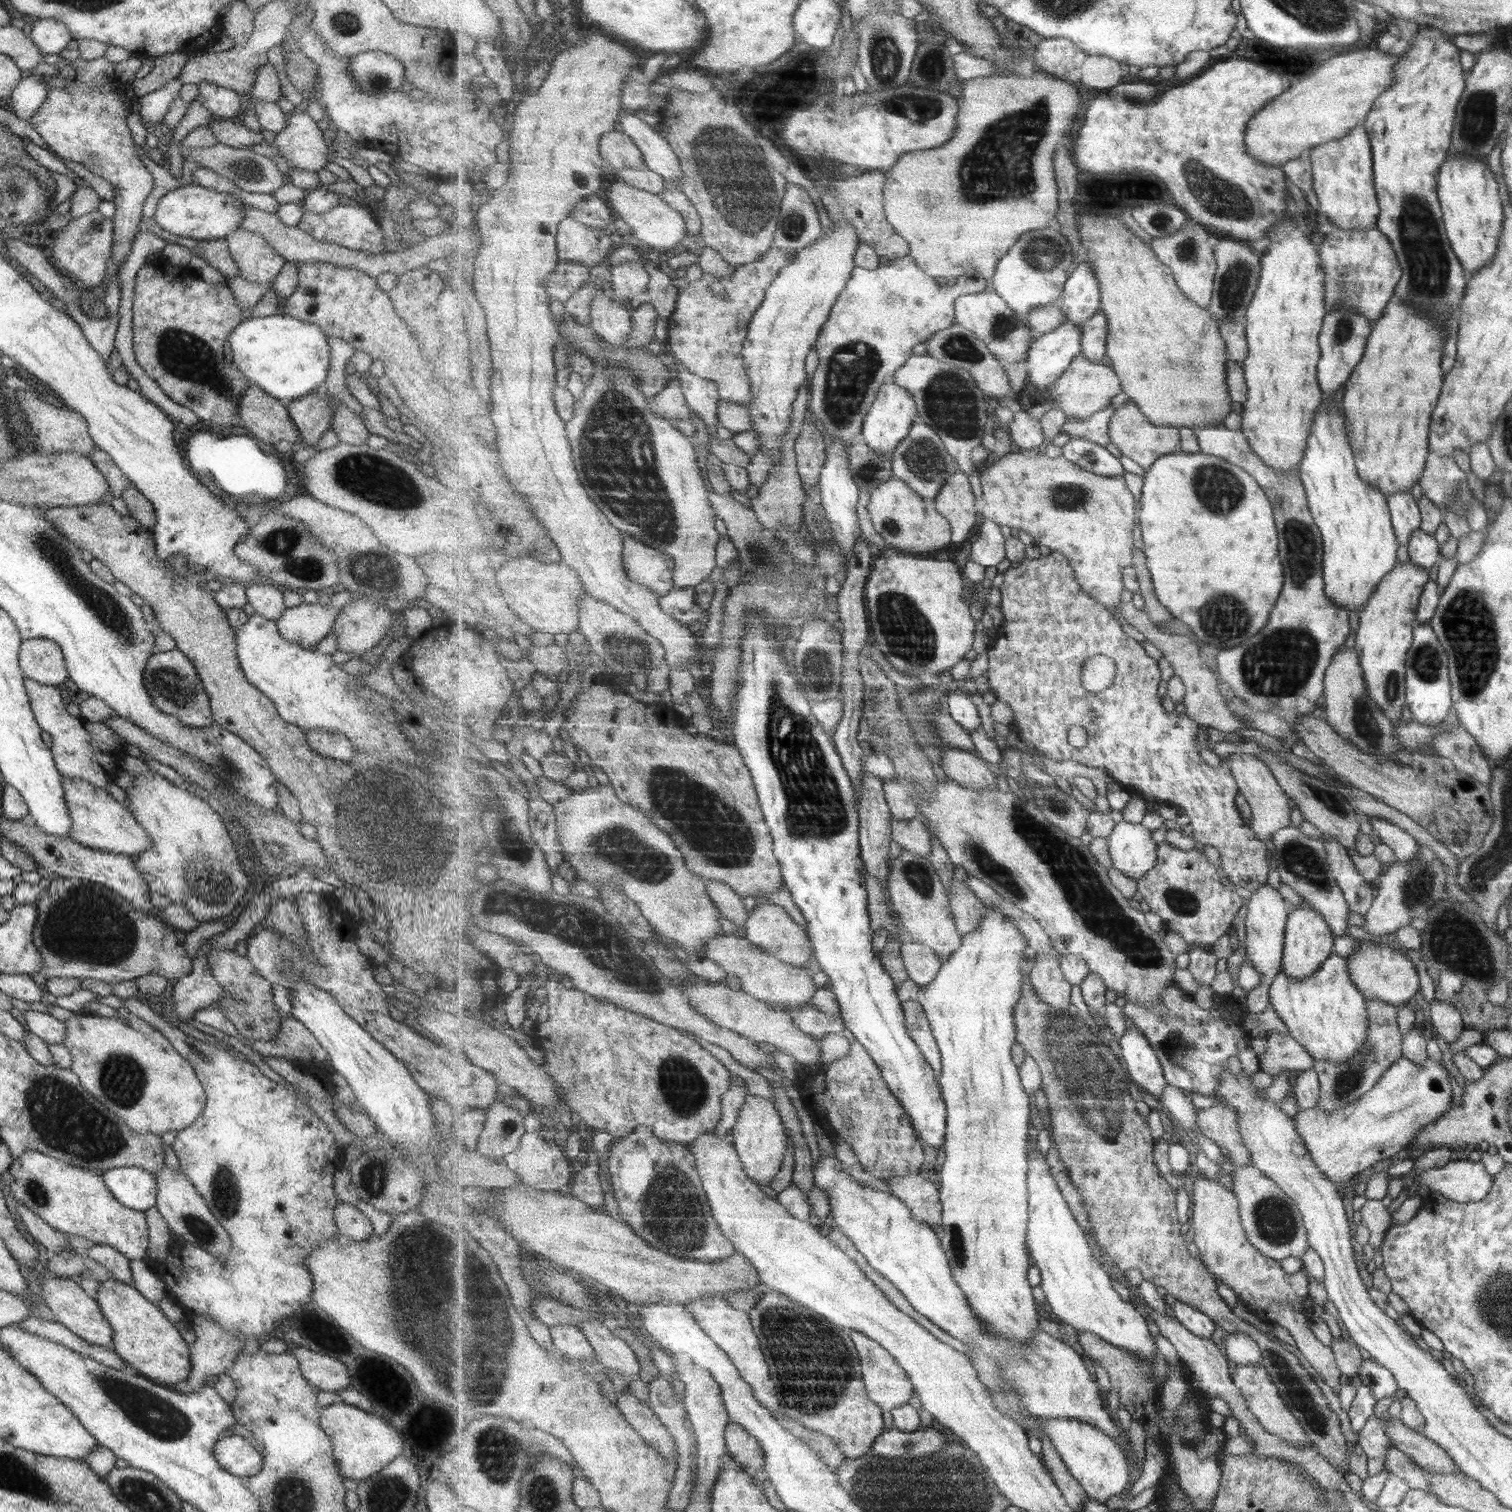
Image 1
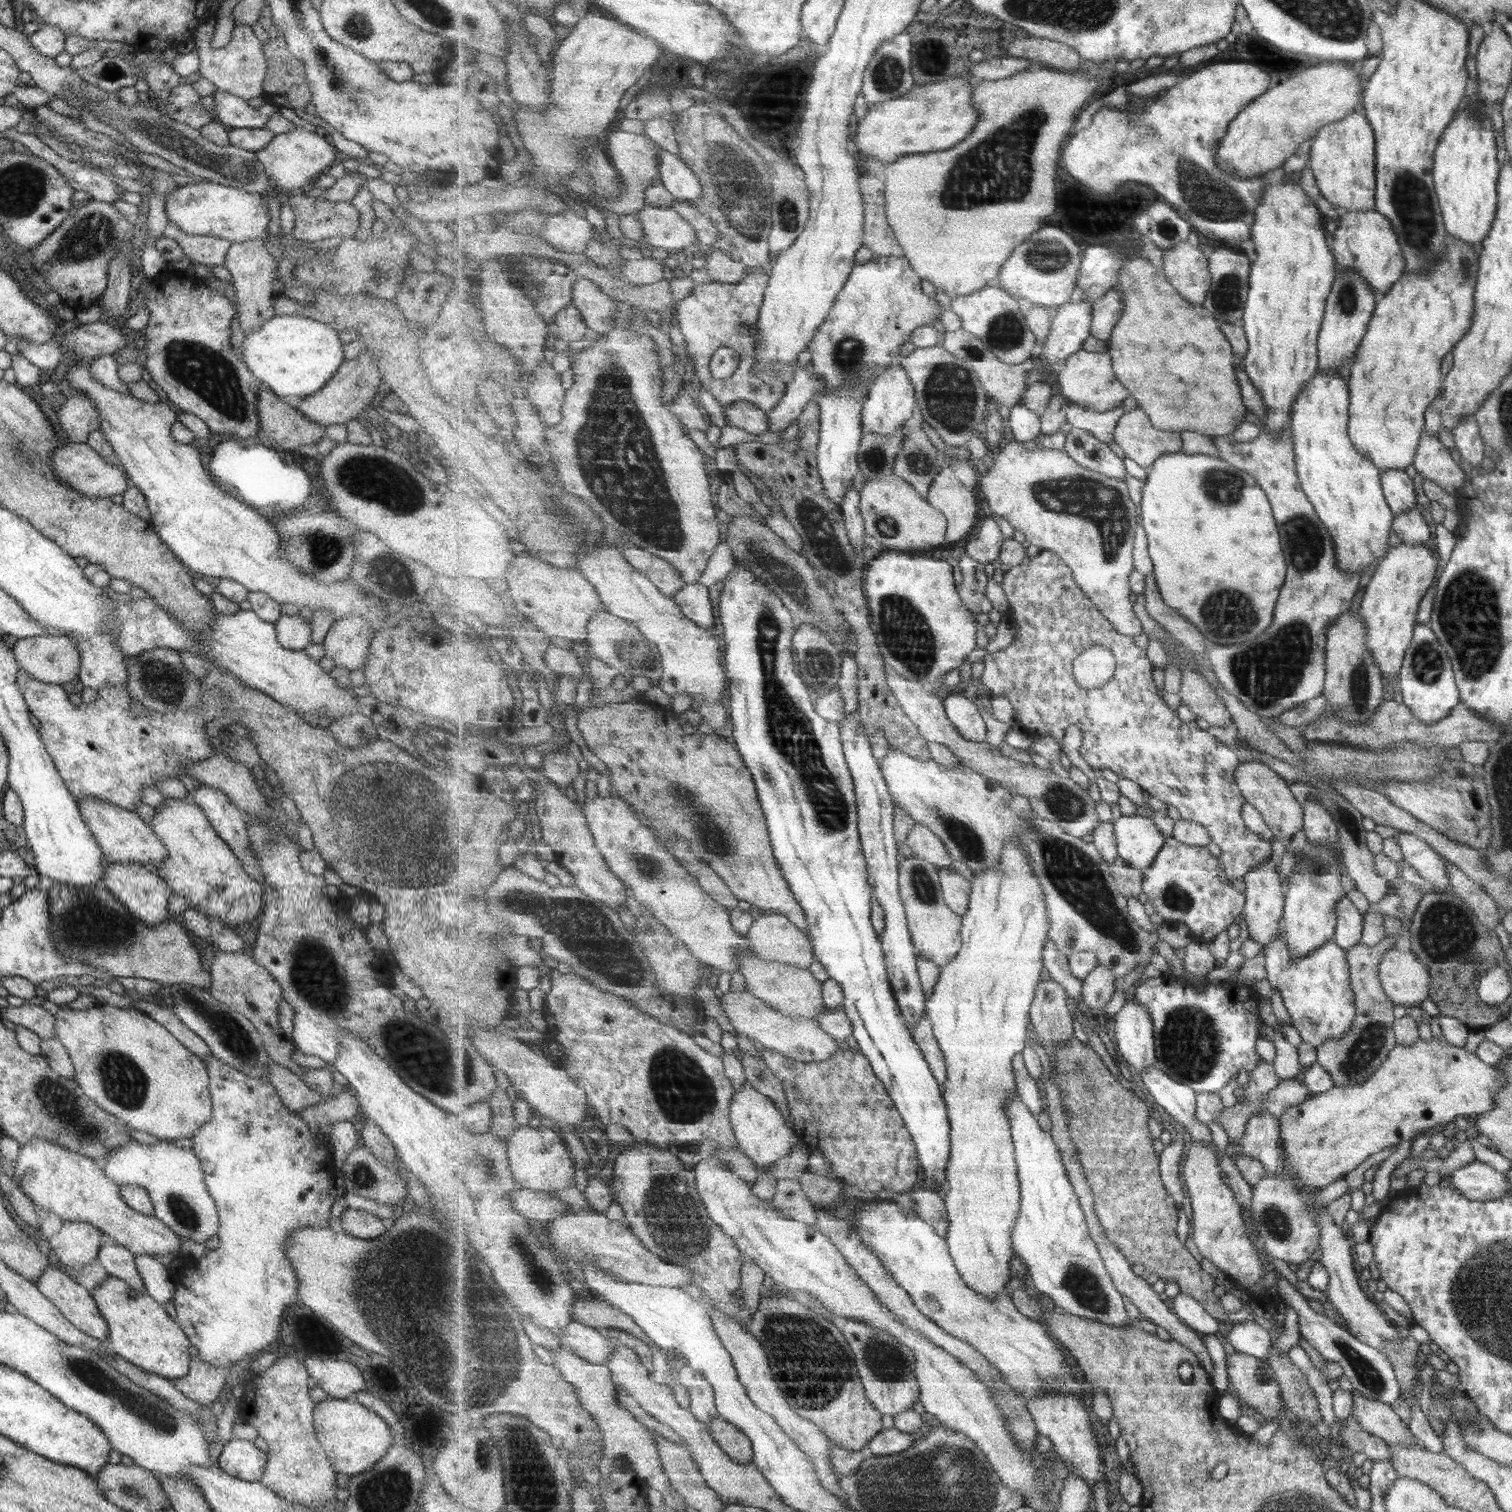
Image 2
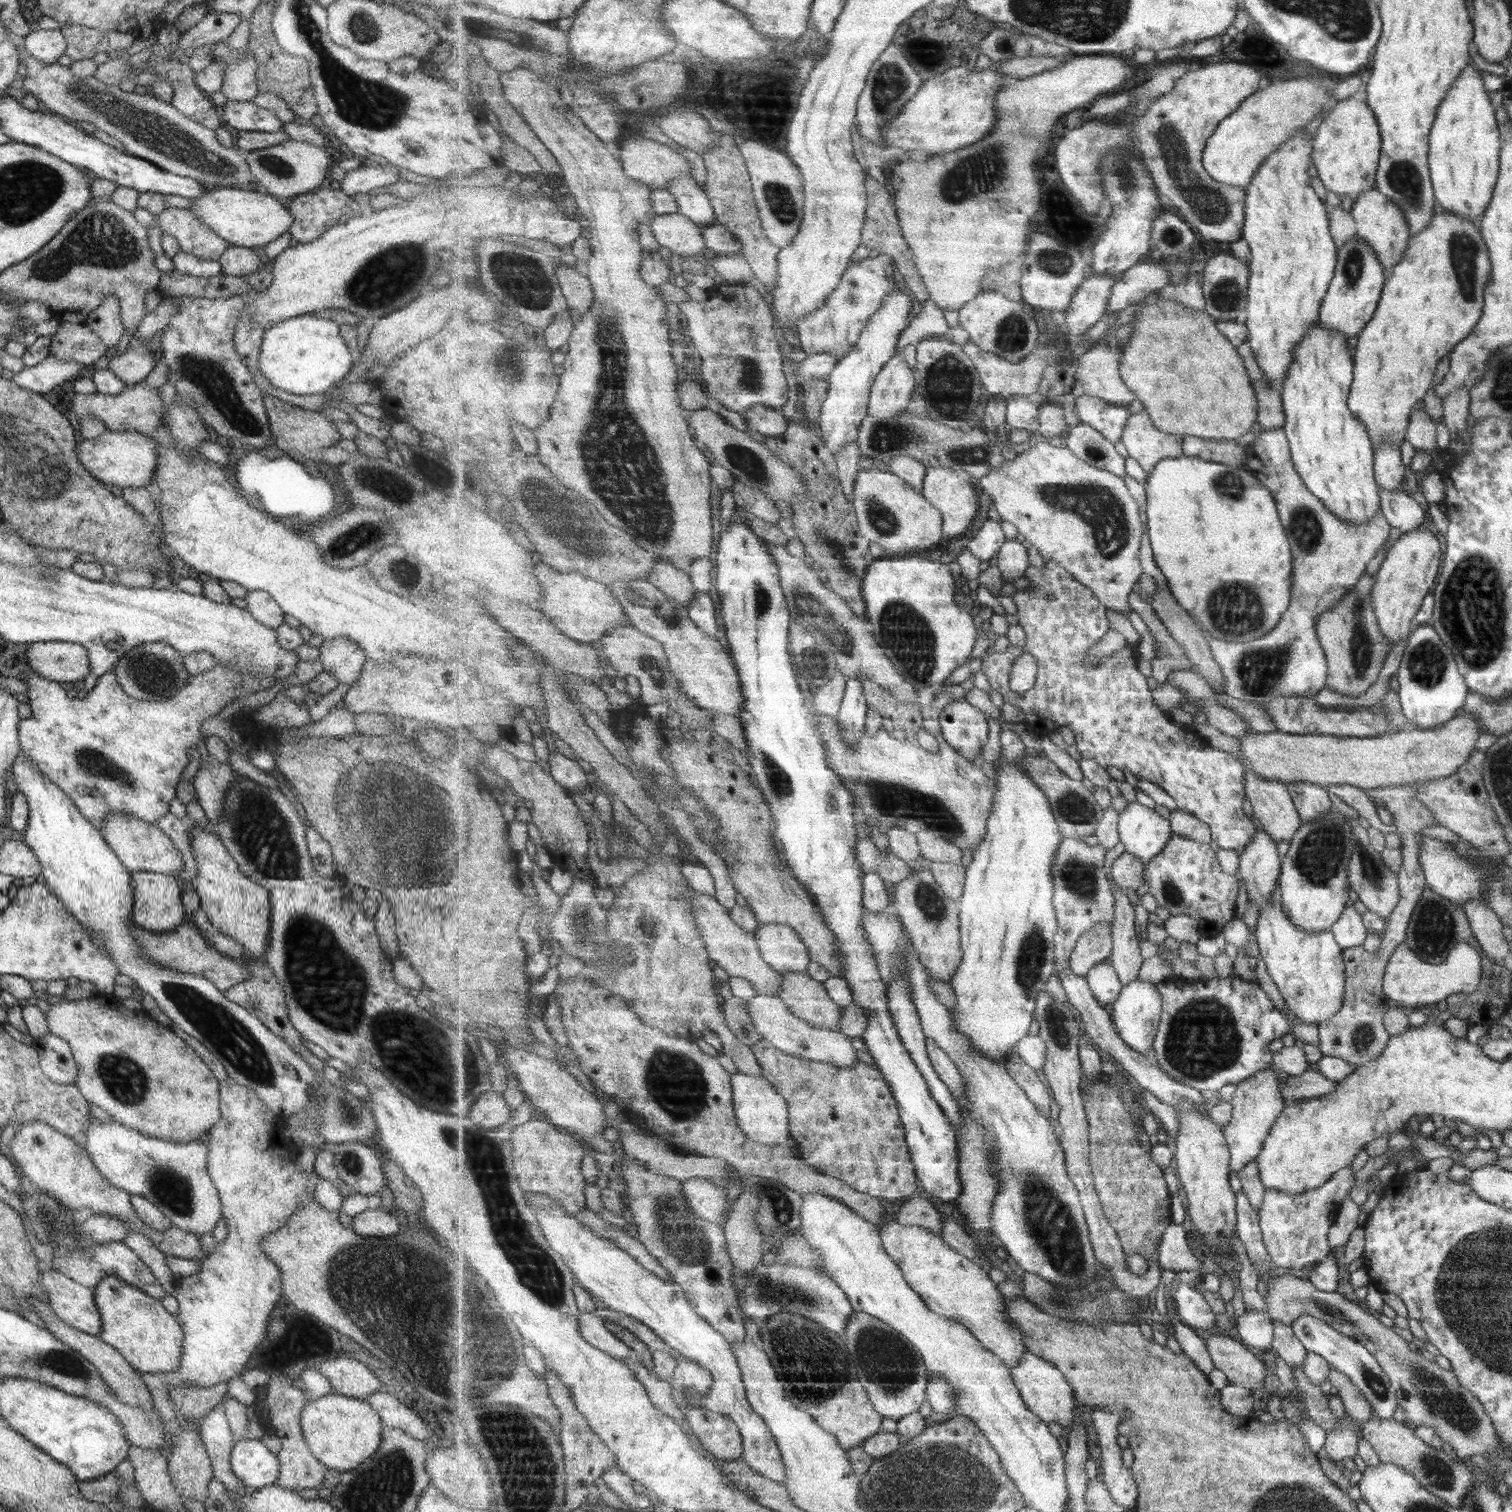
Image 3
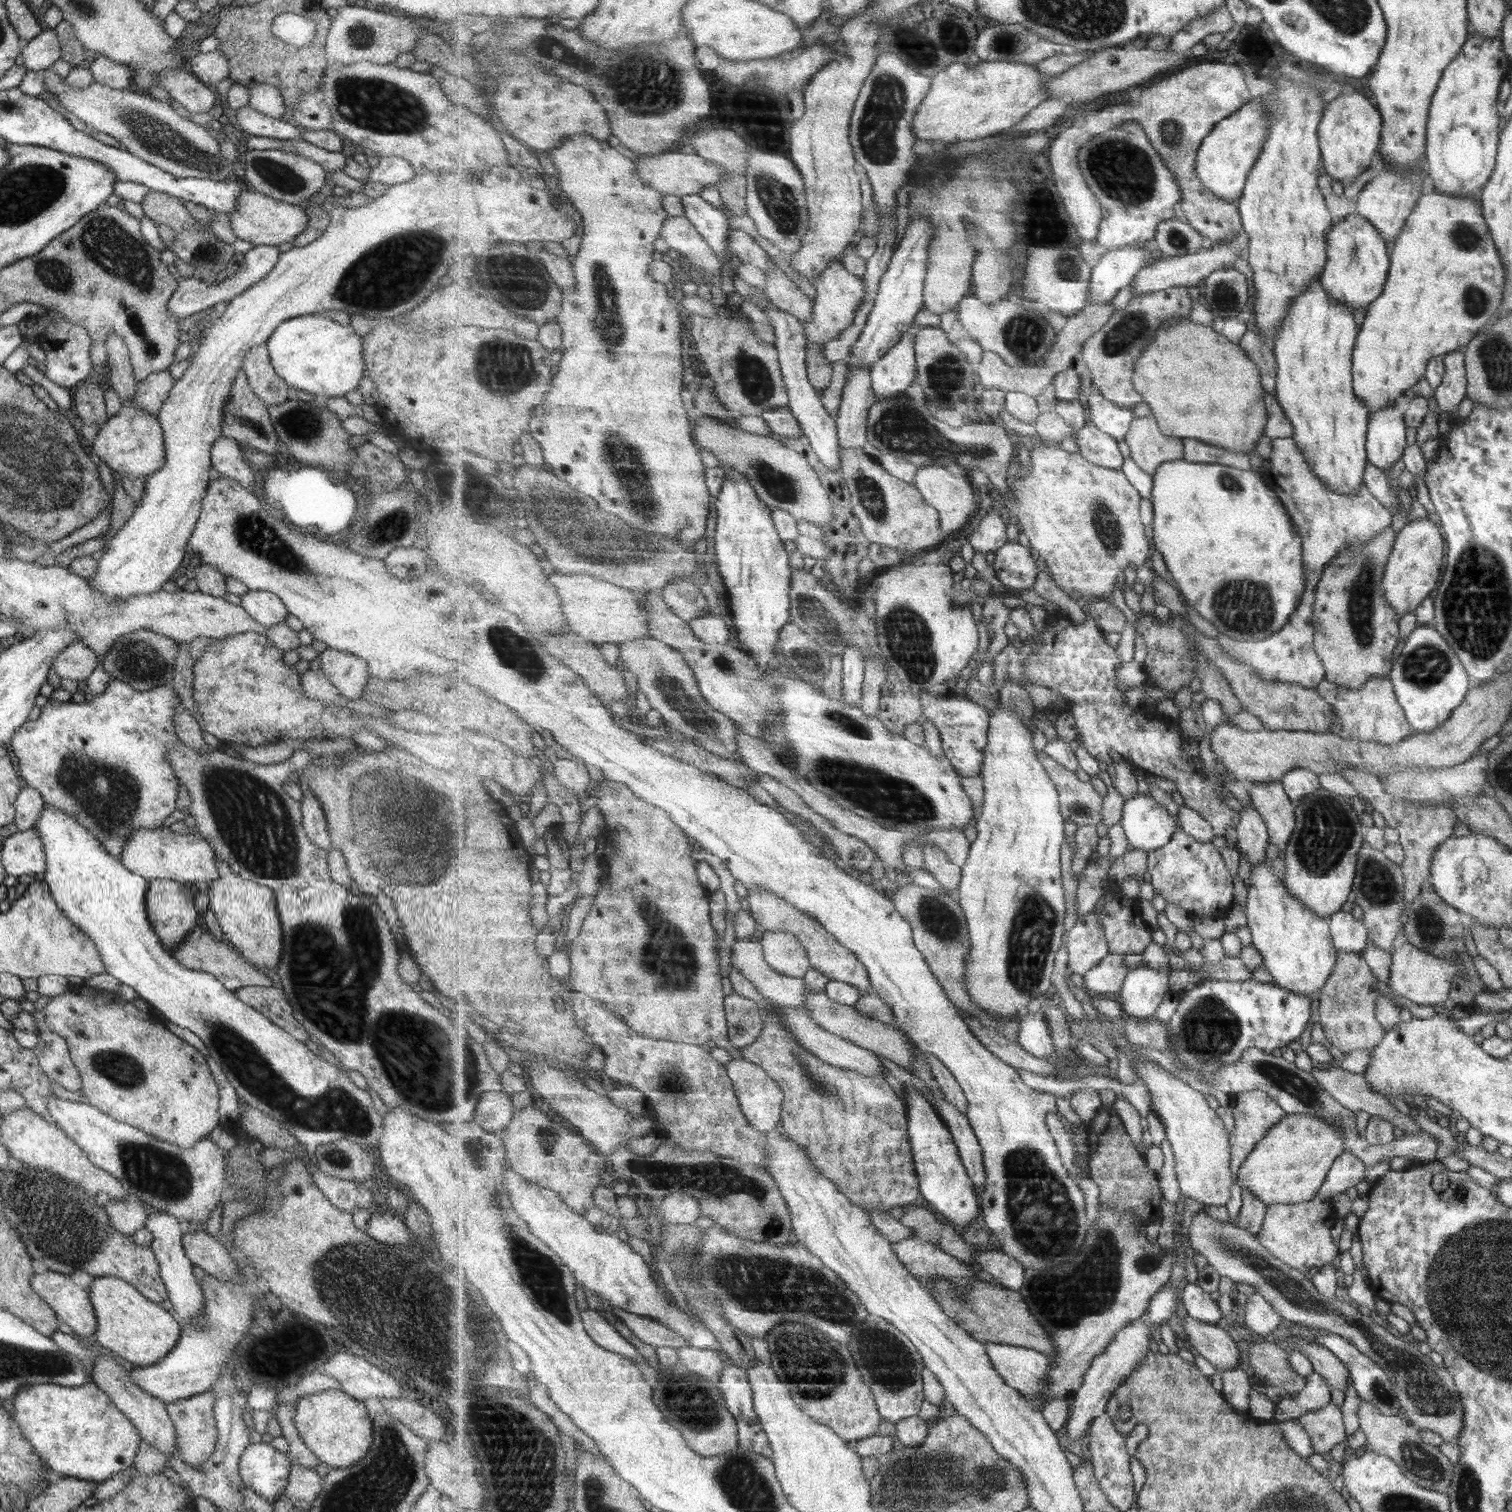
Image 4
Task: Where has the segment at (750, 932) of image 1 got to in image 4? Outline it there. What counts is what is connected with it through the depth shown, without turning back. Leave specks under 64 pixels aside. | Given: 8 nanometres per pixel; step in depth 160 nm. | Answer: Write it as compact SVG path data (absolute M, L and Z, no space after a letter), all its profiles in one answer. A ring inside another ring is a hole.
M765 931L760 943L764 946L767 962L781 974L805 979L808 970L813 967L808 951L797 935L783 931Z

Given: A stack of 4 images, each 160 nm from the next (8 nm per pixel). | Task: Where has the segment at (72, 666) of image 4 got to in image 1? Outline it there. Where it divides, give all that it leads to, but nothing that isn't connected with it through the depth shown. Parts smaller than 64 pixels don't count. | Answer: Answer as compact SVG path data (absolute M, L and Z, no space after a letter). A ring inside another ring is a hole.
M46 638L22 640L17 656L24 678L51 687L56 687L67 678L59 646Z

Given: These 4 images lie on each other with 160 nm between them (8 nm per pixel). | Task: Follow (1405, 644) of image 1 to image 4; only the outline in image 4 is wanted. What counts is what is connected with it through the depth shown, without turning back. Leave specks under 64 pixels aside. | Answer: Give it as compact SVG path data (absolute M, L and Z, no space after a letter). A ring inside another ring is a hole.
M1426 517L1409 521L1397 531L1383 569L1380 589L1384 599L1400 617L1414 610L1436 588L1443 556L1443 537L1439 527Z

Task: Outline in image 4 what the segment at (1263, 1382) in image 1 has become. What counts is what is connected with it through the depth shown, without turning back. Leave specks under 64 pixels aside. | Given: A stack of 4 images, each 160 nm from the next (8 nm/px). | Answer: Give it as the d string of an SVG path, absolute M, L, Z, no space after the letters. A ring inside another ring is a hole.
M1186 1315L1181 1327L1194 1353L1203 1356L1219 1373L1239 1368L1241 1352L1235 1344L1236 1336L1225 1325Z

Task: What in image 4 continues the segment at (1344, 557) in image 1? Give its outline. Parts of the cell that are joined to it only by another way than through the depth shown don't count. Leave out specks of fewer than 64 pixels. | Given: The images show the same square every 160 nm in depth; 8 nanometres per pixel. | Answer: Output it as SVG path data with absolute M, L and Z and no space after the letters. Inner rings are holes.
M1314 278L1304 291L1292 300L1280 328L1273 336L1273 354L1276 359L1276 383L1273 395L1285 418L1290 423L1296 446L1310 465L1312 473L1329 489L1339 495L1351 497L1362 484L1366 463L1364 449L1368 414L1361 399L1353 395L1351 378L1352 348L1355 344L1353 310L1331 298Z

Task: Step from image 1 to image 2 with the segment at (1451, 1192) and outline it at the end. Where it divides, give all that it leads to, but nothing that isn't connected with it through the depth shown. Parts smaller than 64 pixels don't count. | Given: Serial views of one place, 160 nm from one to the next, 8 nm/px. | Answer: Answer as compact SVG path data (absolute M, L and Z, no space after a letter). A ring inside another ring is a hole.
M1475 1160L1449 1172L1448 1177L1451 1186L1473 1201L1499 1198L1510 1188L1503 1172L1495 1172L1488 1164Z

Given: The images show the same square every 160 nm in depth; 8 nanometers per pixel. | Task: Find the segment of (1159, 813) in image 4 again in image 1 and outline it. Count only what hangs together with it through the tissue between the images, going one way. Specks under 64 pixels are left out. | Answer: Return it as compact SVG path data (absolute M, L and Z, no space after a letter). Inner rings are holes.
M1123 819L1108 837L1114 868L1137 882L1155 868L1159 859L1160 844L1155 844L1151 832L1143 824Z

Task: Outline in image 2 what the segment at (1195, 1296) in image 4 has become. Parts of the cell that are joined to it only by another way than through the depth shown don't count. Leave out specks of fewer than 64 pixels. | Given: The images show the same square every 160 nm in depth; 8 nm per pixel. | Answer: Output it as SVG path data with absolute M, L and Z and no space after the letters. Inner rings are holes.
M1179 1292L1172 1300L1175 1314L1193 1331L1204 1335L1214 1335L1219 1332L1221 1322L1215 1318L1203 1305L1190 1294Z

